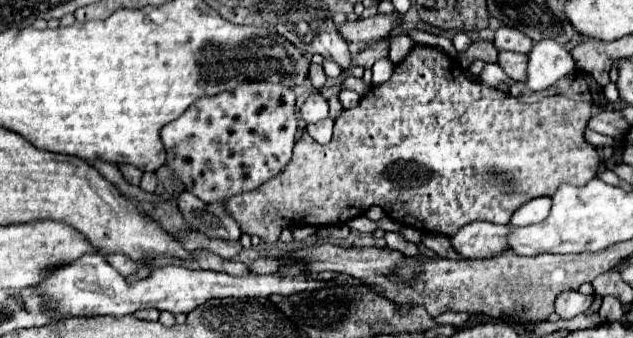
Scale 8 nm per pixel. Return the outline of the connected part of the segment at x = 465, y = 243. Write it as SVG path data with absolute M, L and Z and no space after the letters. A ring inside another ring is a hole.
M478 220L462 226L458 234L450 236L450 244L462 258L486 258L508 250L506 232L508 226Z

